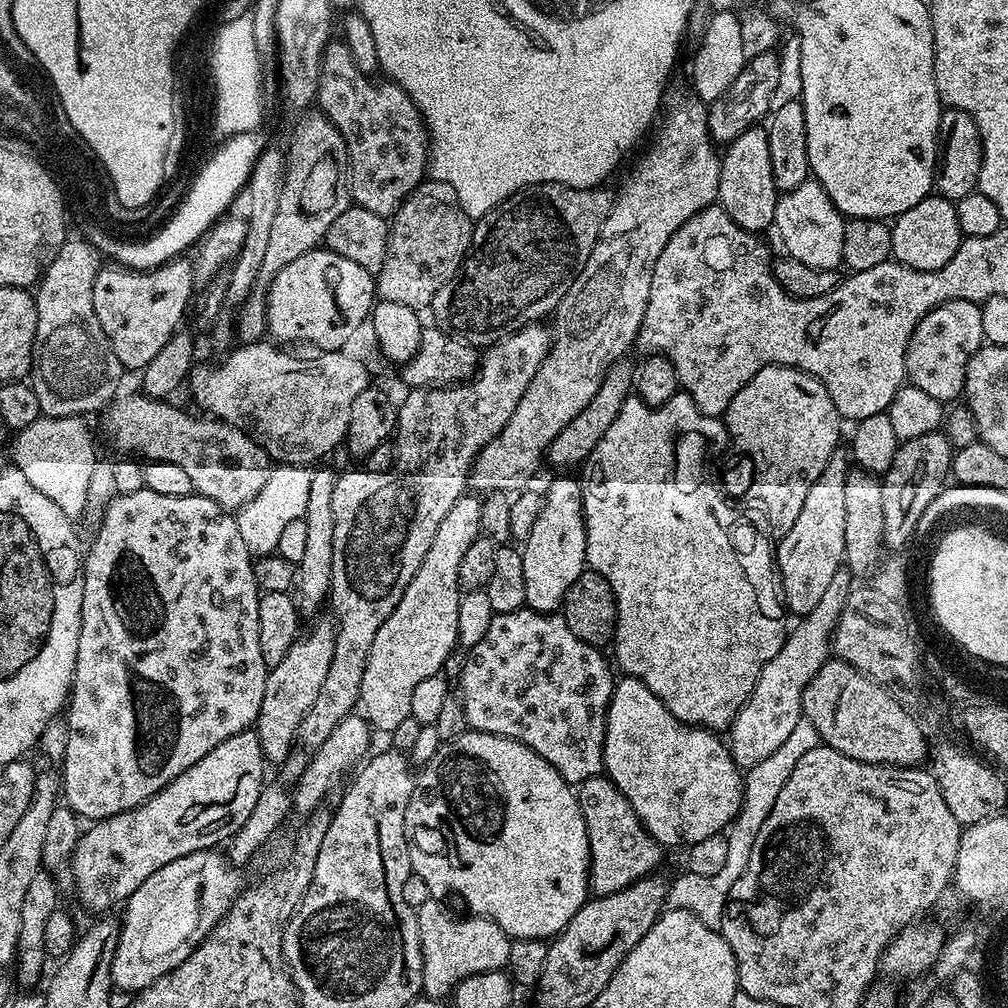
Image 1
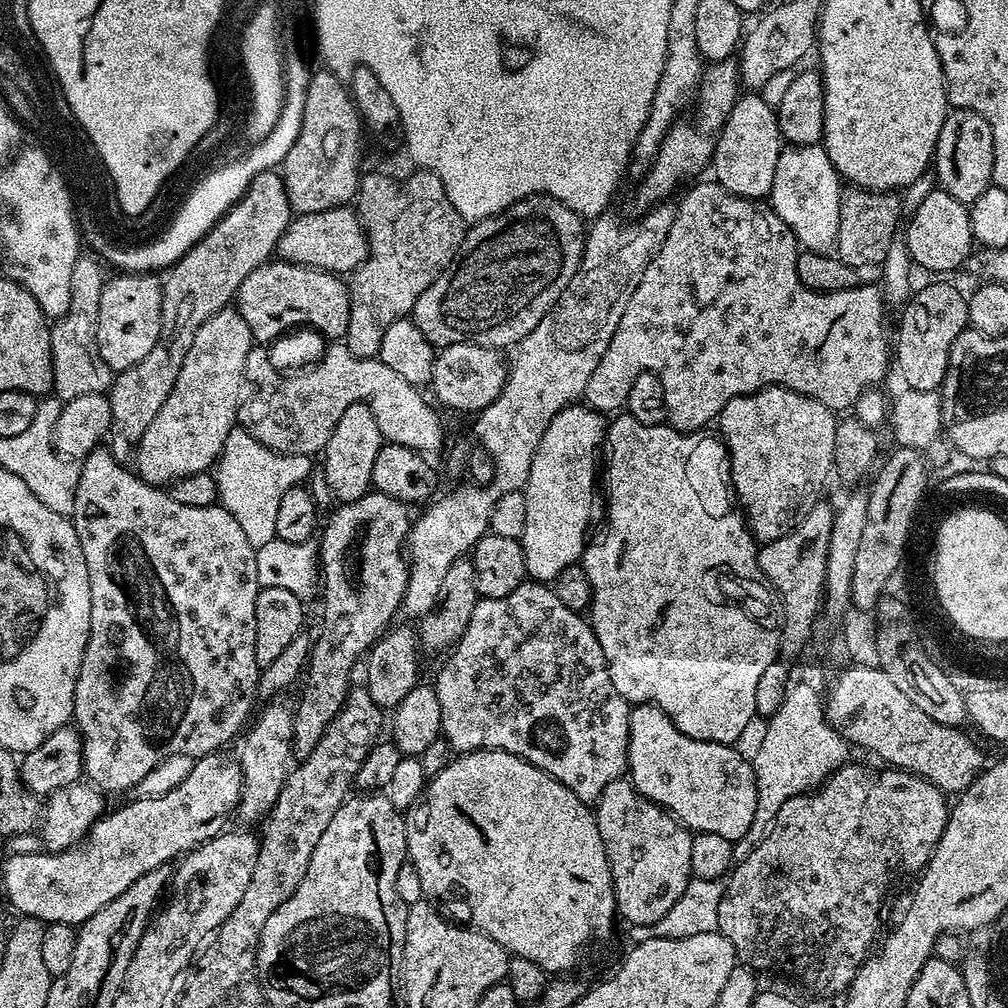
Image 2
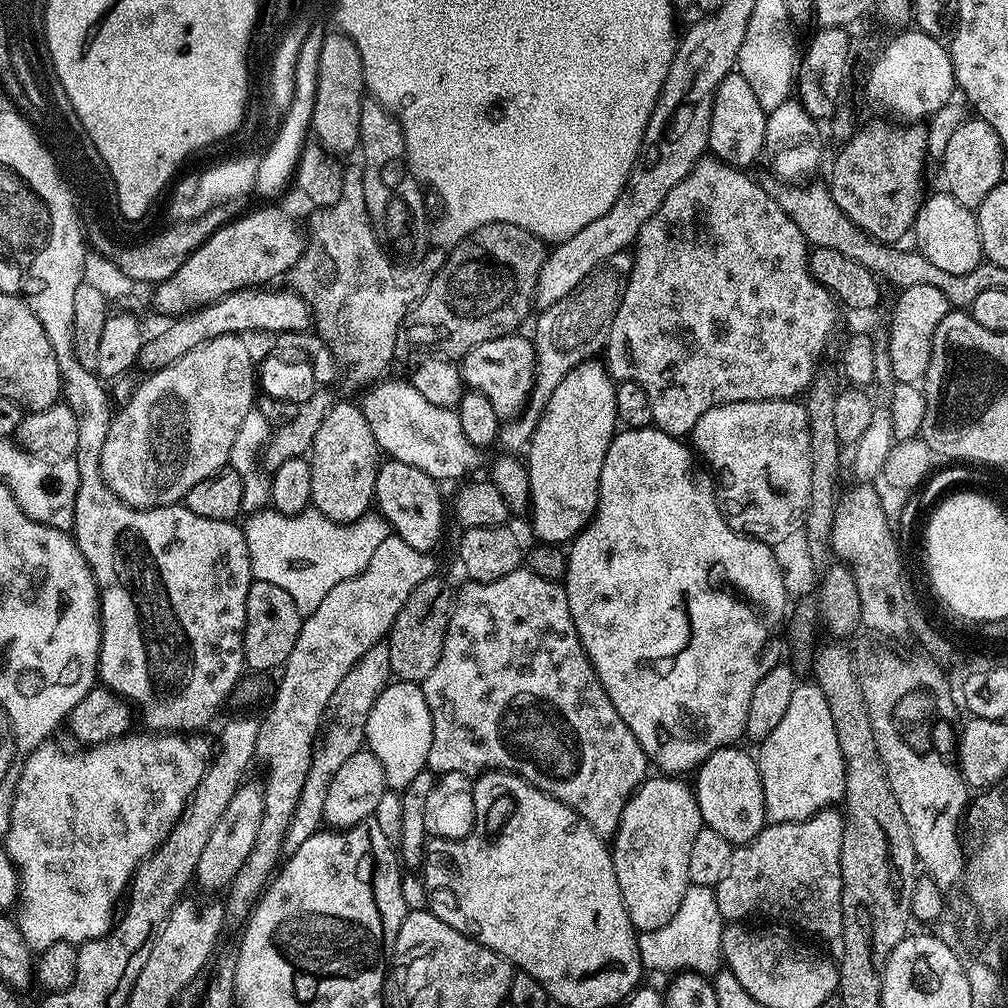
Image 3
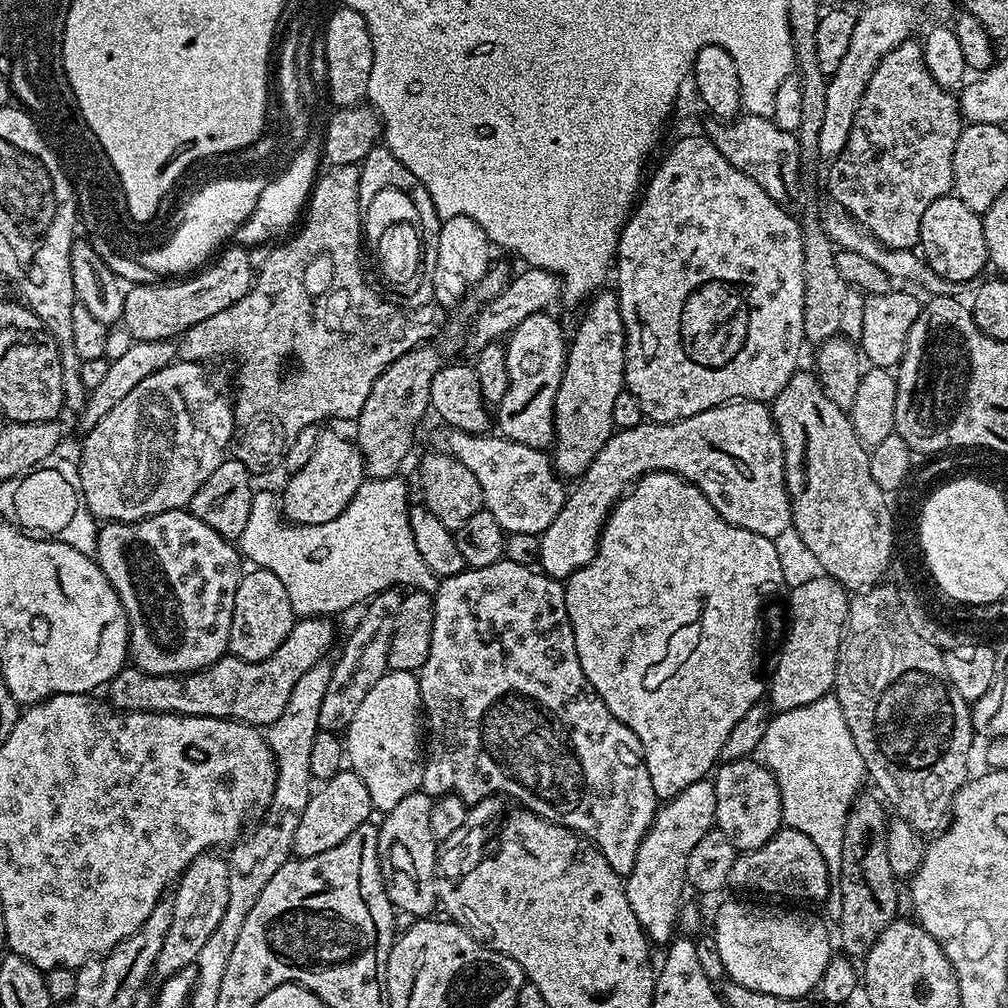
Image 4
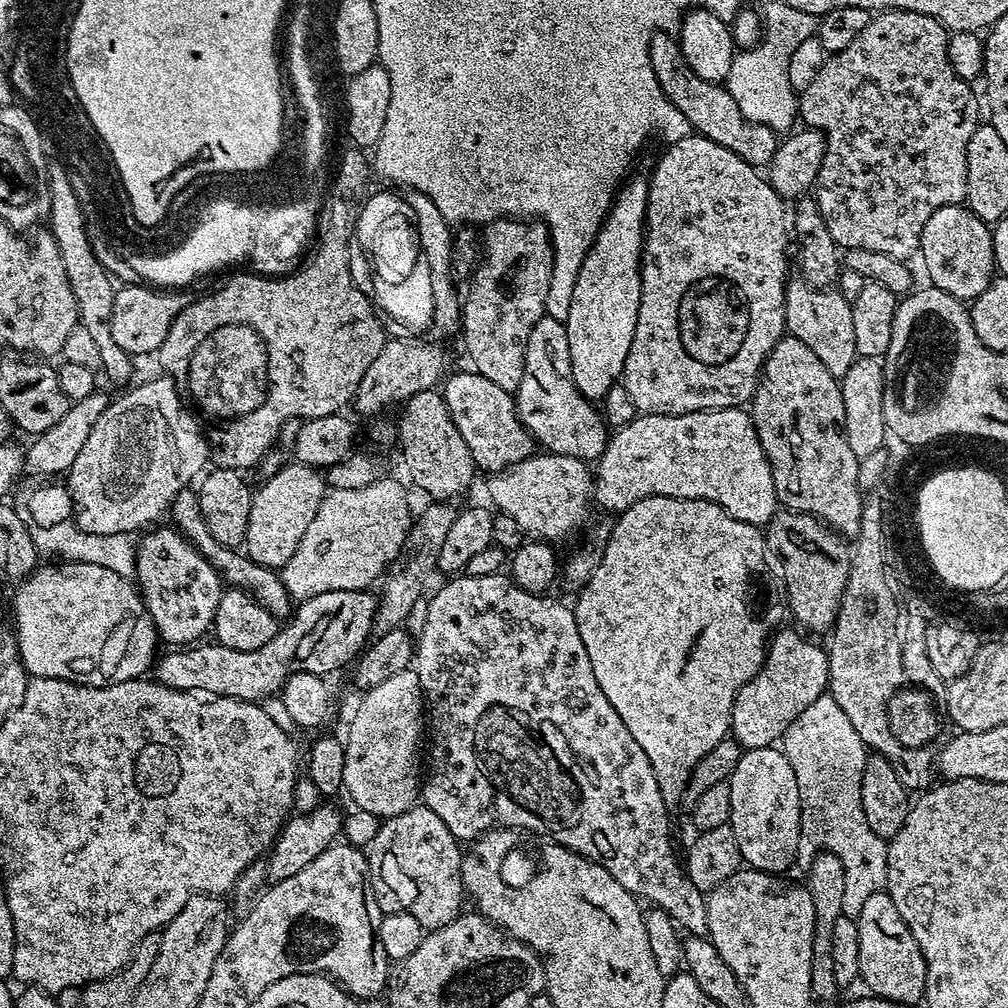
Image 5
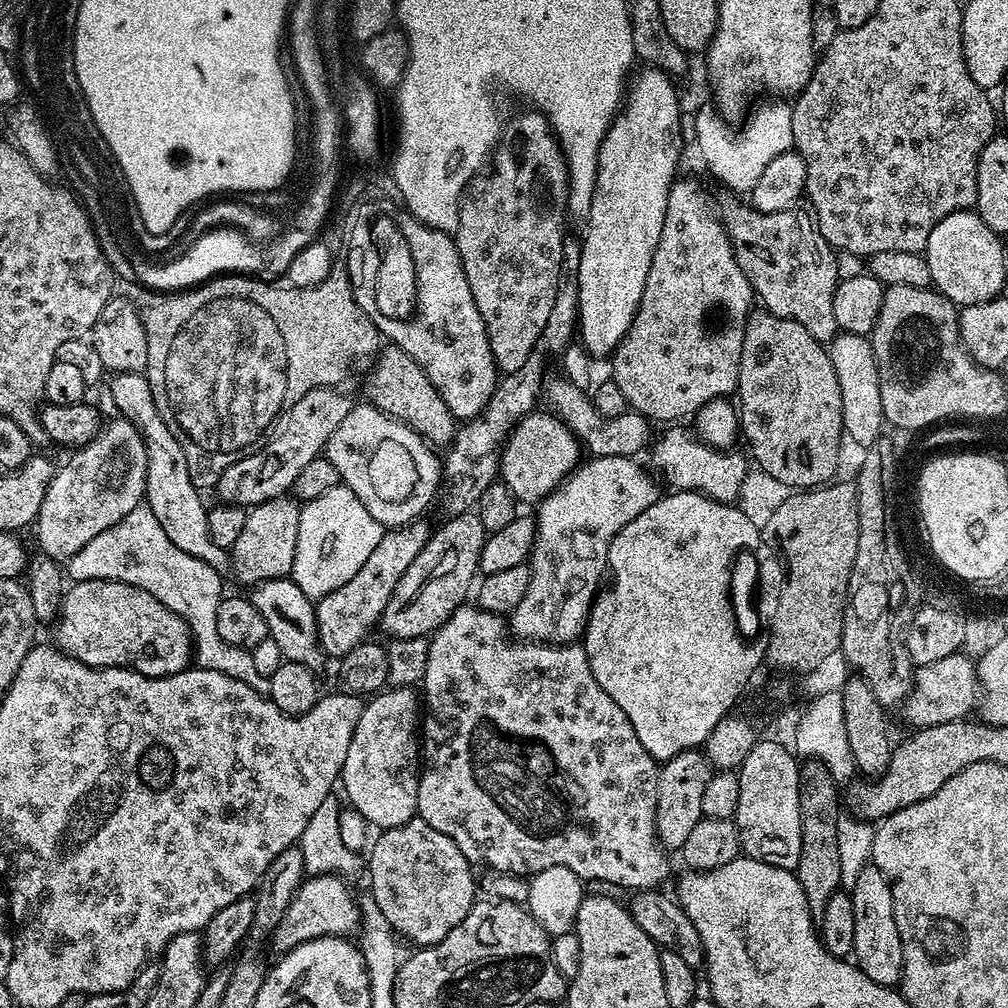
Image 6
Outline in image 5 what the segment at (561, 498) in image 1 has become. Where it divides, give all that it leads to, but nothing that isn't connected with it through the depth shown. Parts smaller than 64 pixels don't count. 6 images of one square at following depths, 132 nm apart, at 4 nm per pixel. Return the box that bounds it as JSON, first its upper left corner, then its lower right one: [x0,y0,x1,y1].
[563,179,647,401]

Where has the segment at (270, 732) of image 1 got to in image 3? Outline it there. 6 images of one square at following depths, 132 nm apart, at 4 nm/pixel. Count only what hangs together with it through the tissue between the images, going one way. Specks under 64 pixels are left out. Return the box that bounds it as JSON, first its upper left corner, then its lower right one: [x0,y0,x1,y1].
[195,782,264,886]

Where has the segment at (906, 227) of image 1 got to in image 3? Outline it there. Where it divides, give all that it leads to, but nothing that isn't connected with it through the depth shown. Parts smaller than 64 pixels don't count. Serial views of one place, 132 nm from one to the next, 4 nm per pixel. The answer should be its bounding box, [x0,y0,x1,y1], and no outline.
[914,190,984,274]

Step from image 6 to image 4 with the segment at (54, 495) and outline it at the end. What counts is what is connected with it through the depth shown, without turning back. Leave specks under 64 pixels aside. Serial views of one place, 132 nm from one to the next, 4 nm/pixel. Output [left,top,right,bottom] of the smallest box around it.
[78,358,234,524]

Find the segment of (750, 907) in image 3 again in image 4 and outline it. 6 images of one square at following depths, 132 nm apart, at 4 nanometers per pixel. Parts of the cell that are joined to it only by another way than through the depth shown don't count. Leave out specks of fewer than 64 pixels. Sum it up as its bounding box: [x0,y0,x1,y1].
[729,826,830,902]

